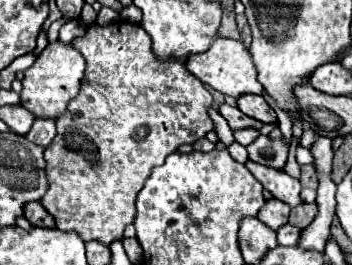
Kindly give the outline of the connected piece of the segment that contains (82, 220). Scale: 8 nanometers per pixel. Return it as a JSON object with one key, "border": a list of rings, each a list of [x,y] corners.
{"border":[[[122,20],[108,26],[92,24],[88,34],[74,40],[72,46],[78,48],[86,60],[86,78],[66,112],[56,118],[56,138],[44,152],[50,188],[42,204],[54,216],[58,230],[78,232],[84,242],[98,240],[110,246],[114,240],[122,240],[124,228],[134,222],[136,196],[150,176],[150,170],[160,166],[178,146],[194,144],[212,130],[208,116],[212,94],[180,60],[158,60],[152,52],[150,36],[140,24]]]}

